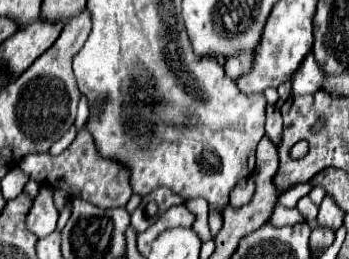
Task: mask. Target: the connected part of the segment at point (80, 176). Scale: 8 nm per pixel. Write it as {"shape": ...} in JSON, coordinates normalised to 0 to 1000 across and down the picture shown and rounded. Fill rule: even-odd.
{"shape":[[[241,479],[232,506],[221,514],[215,544],[163,606],[140,591],[83,591],[54,622],[54,653],[95,699],[146,714],[158,730],[192,737],[203,761],[226,761],[238,776],[255,776],[278,799],[358,799],[364,776],[381,753],[375,730],[375,668],[364,645],[347,645],[341,622],[289,606],[289,591],[272,568],[272,537],[255,514],[249,483]]]}

